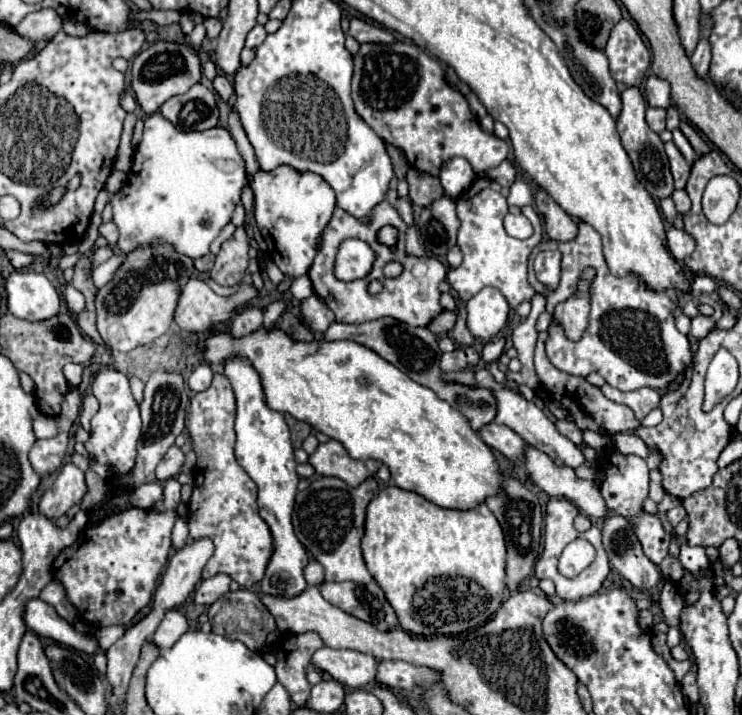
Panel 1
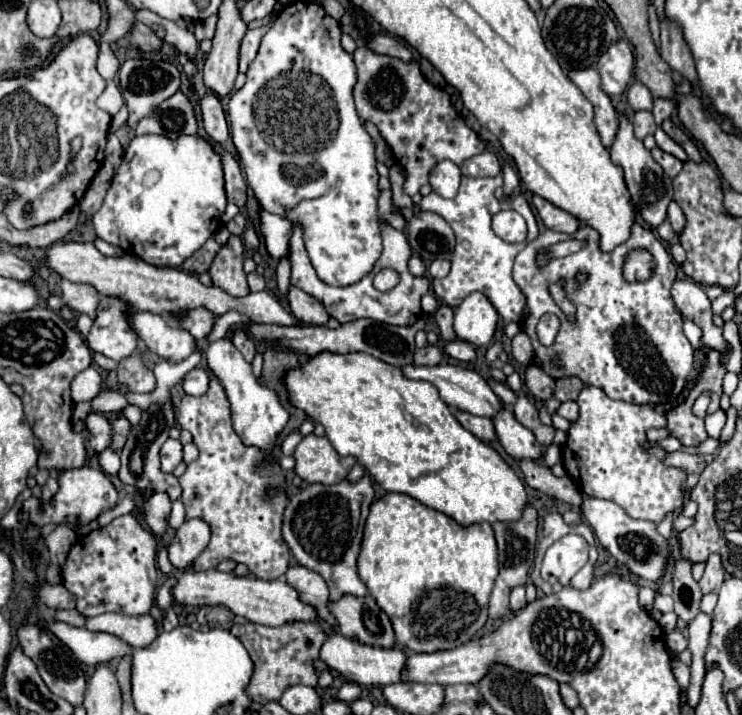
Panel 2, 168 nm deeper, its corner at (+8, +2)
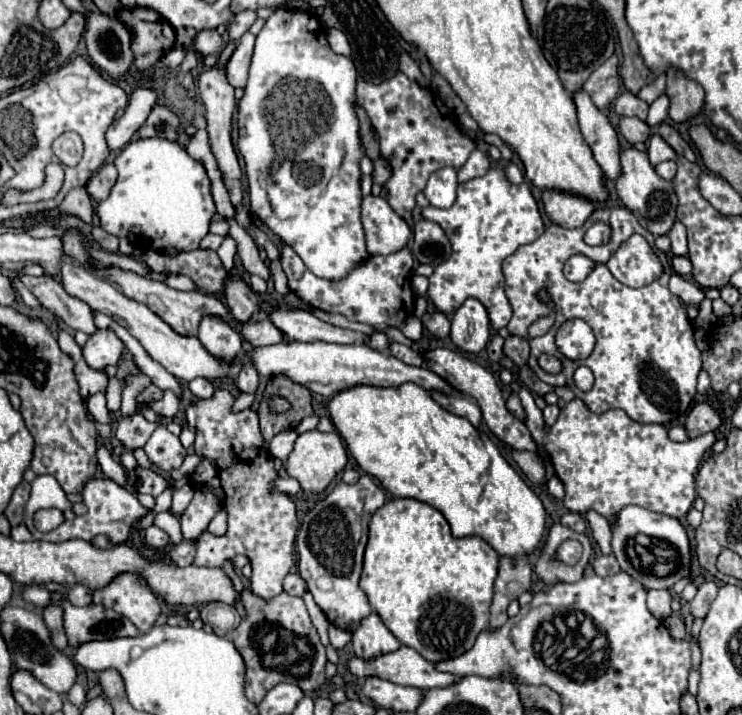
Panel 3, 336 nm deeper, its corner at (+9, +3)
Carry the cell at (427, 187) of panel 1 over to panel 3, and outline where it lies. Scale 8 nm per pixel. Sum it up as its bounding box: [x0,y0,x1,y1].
[372,159,390,185]

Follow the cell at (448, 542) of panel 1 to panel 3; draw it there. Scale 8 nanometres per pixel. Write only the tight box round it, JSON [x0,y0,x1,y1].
[360,499,498,663]

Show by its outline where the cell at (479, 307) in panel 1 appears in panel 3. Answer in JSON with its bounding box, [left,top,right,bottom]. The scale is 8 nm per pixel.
[452,299,490,353]

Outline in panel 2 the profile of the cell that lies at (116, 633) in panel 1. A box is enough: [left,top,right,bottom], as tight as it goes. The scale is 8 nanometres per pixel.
[87,614,159,648]

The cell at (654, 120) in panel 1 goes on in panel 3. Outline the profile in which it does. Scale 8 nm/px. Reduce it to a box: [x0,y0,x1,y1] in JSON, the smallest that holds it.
[620,117,650,145]

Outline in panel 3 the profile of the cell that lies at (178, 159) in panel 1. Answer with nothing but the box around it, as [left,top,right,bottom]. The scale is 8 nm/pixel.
[98,137,216,251]

